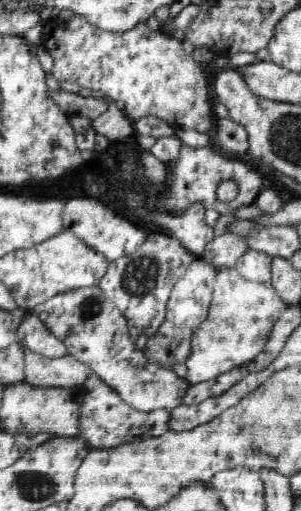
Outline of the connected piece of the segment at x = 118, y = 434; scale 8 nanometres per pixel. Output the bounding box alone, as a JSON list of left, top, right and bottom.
[78,372,171,450]

